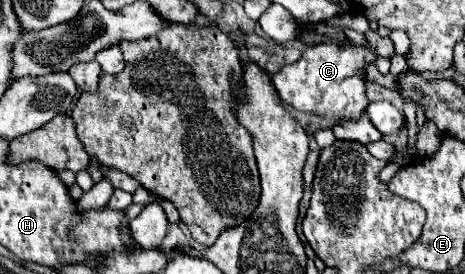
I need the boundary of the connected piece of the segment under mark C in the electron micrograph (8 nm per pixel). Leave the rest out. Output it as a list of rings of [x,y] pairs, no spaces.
[[[376,31],[366,33],[366,45],[340,45],[338,41],[308,45],[296,63],[284,65],[278,73],[272,73],[272,85],[280,99],[298,111],[326,119],[358,121],[368,107],[364,67],[374,63],[378,57],[392,59],[394,43],[390,37],[380,37]]]

